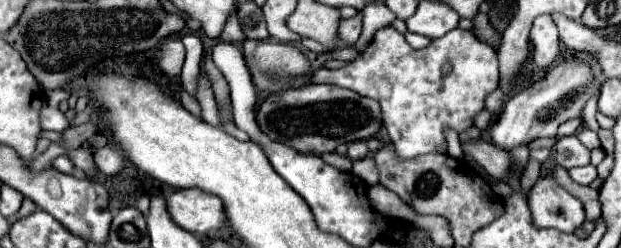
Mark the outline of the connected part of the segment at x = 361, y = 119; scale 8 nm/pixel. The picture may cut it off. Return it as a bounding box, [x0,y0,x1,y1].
[256,85,380,153]

